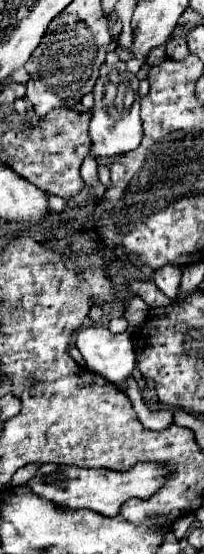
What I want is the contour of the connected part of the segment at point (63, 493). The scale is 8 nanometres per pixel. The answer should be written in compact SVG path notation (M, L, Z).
M139 463L129 471L117 473L109 469L79 469L67 465L41 465L37 475L29 481L29 489L43 499L55 501L69 509L93 509L105 517L115 517L121 505L129 499L149 499L165 485L165 477L171 473L169 465L157 463Z

